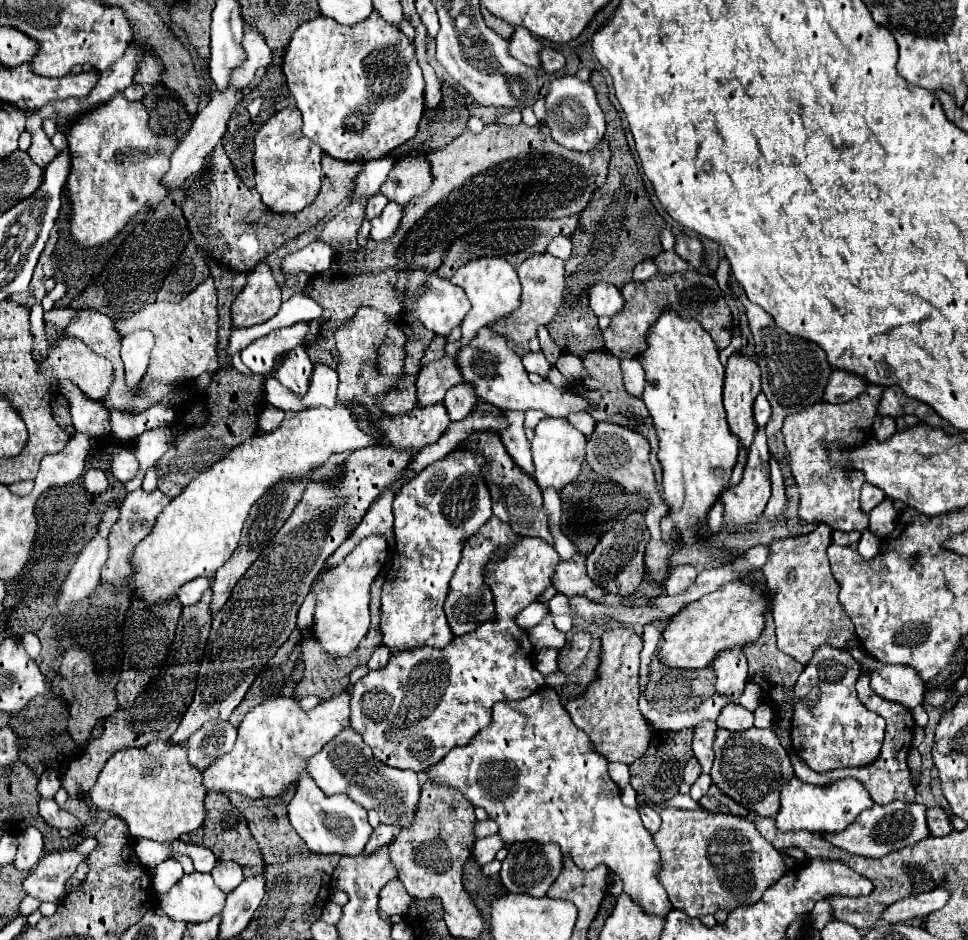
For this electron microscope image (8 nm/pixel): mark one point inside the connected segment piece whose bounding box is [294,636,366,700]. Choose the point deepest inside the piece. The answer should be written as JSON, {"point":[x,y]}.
{"point":[323,675]}

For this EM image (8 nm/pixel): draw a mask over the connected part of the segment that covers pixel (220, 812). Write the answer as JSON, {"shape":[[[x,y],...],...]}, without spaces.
{"shape":[[[208,792],[206,800],[204,800],[204,808],[206,808],[206,820],[204,820],[202,828],[196,828],[194,832],[182,834],[180,840],[188,842],[188,844],[210,848],[218,860],[234,860],[234,862],[238,862],[244,868],[246,876],[248,874],[254,876],[254,874],[264,872],[264,860],[262,860],[260,848],[258,848],[258,842],[252,838],[244,816],[230,804],[228,796],[220,794],[220,792]]]}

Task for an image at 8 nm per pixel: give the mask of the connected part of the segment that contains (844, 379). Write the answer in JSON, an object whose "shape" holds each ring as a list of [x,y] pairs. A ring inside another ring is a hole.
{"shape":[[[834,370],[824,392],[824,400],[832,404],[840,404],[840,402],[858,398],[858,394],[862,394],[864,388],[866,388],[866,382],[858,380],[858,376],[850,376],[850,372]]]}

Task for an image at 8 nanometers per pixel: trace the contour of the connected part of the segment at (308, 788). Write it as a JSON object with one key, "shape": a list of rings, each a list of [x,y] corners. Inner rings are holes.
{"shape":[[[308,774],[300,776],[298,792],[288,804],[288,818],[298,836],[306,842],[306,846],[318,854],[350,854],[350,856],[362,854],[372,834],[366,808],[362,808],[360,804],[342,794],[334,796],[322,794],[316,782]]]}

